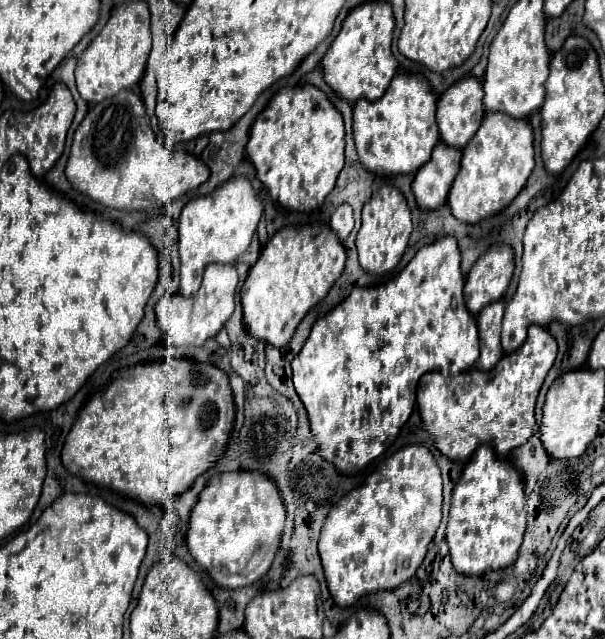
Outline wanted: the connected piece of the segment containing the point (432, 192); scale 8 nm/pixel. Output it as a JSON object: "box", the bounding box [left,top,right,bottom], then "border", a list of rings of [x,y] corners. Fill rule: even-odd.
{"box":[411,142,461,210],"border":[[[443,142],[435,146],[431,160],[421,166],[411,184],[419,210],[435,210],[447,202],[447,192],[457,176],[459,162],[461,150],[455,150]]]}

